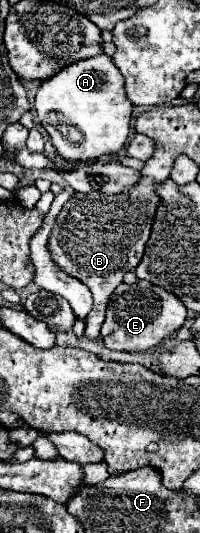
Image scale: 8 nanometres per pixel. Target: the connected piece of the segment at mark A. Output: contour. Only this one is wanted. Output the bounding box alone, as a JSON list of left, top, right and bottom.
[35,54,133,160]

